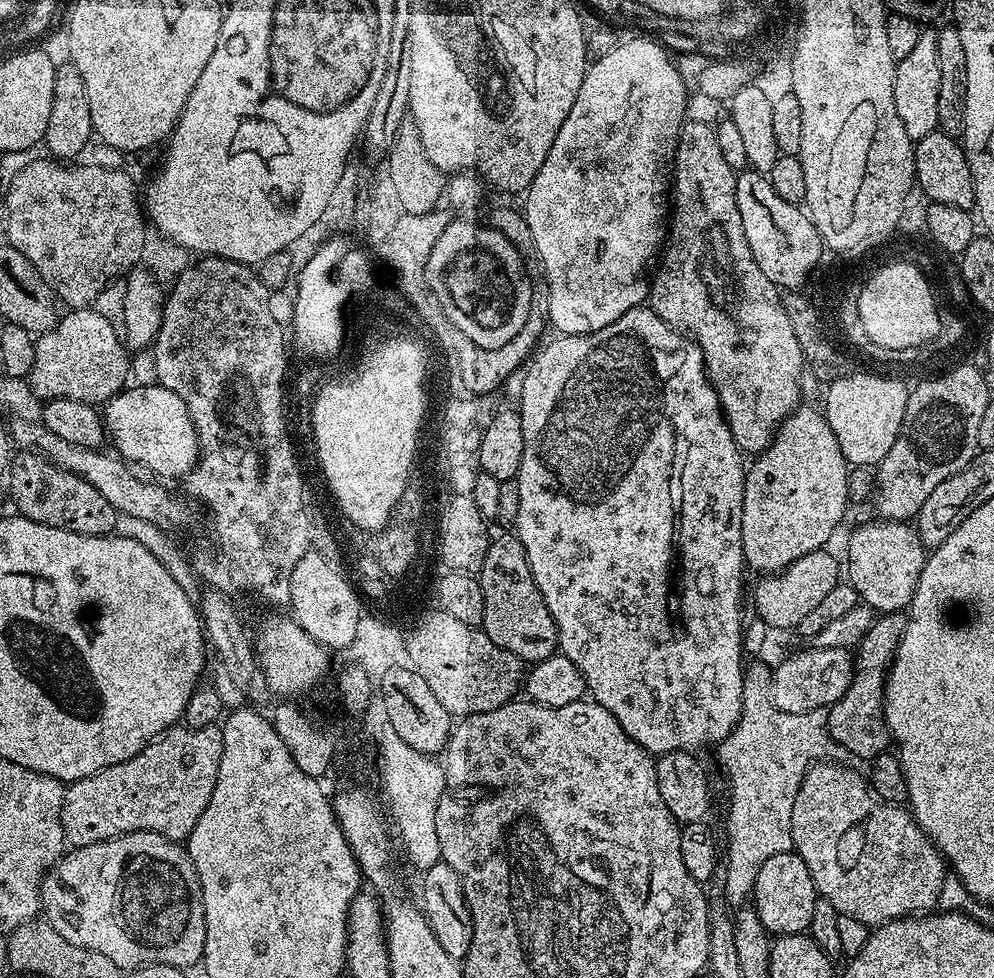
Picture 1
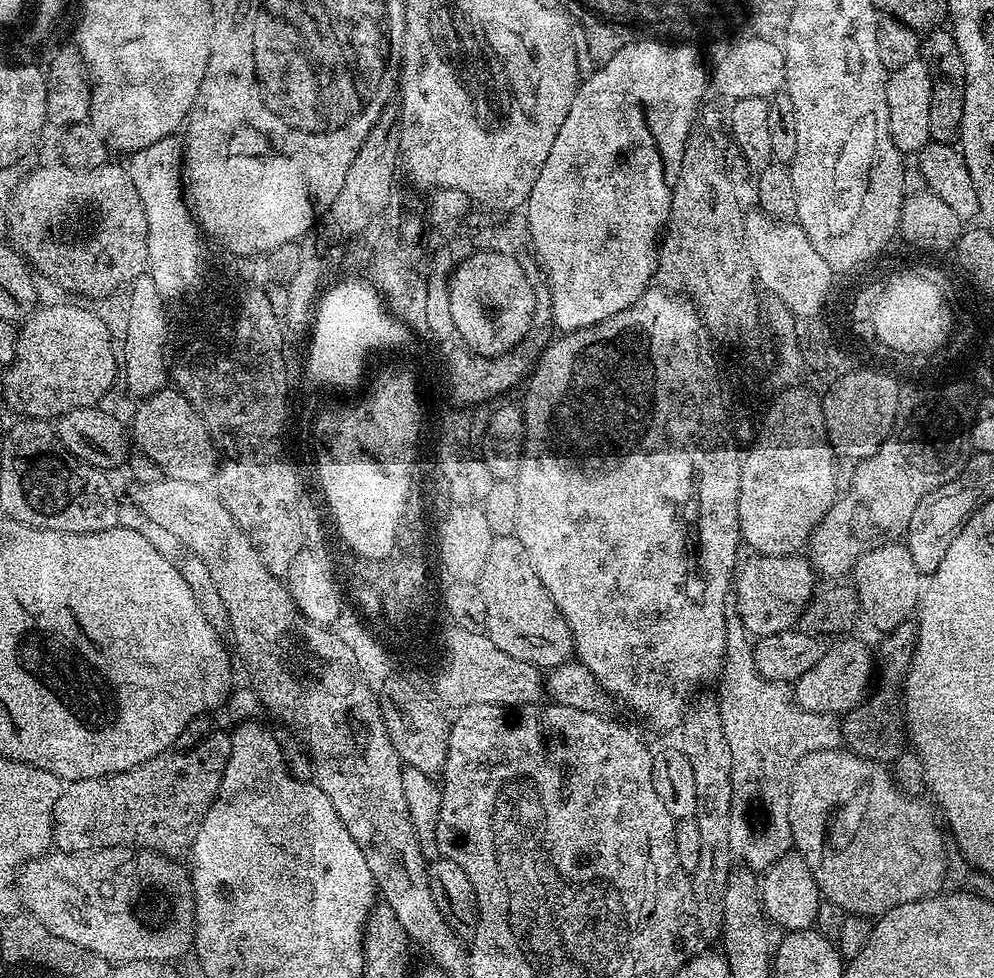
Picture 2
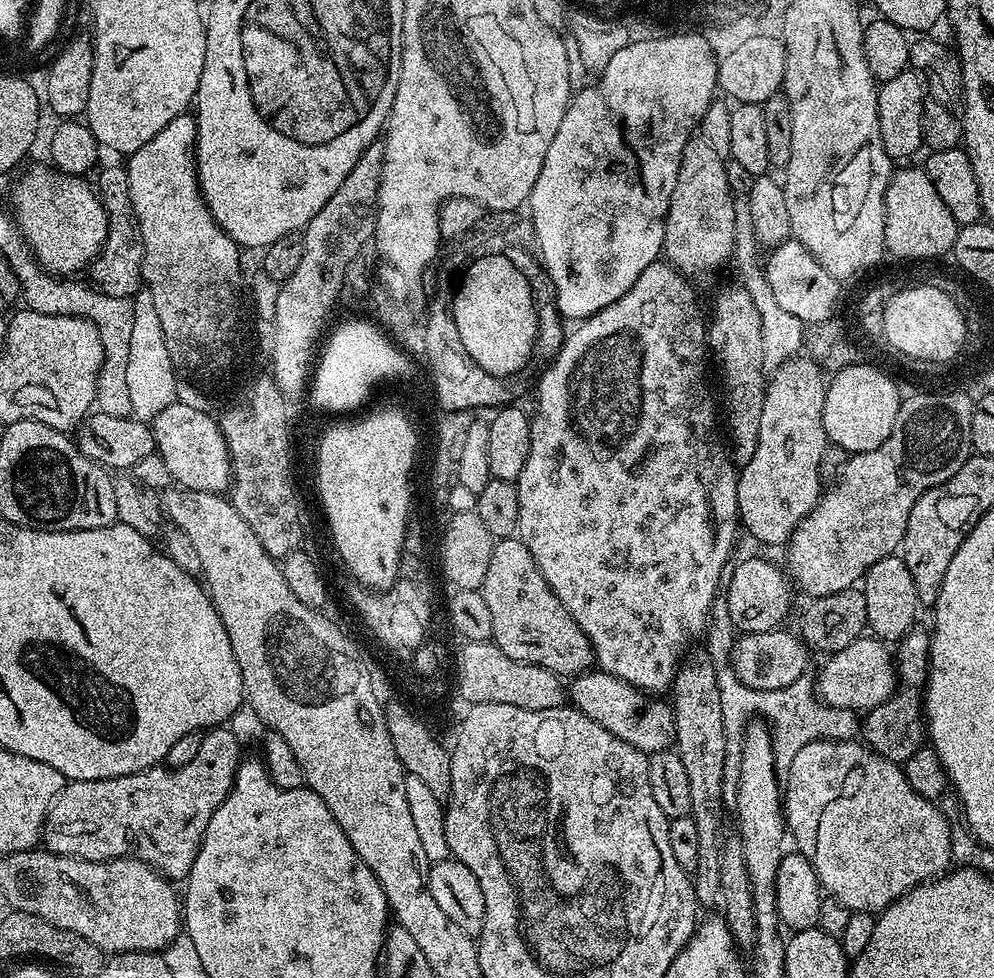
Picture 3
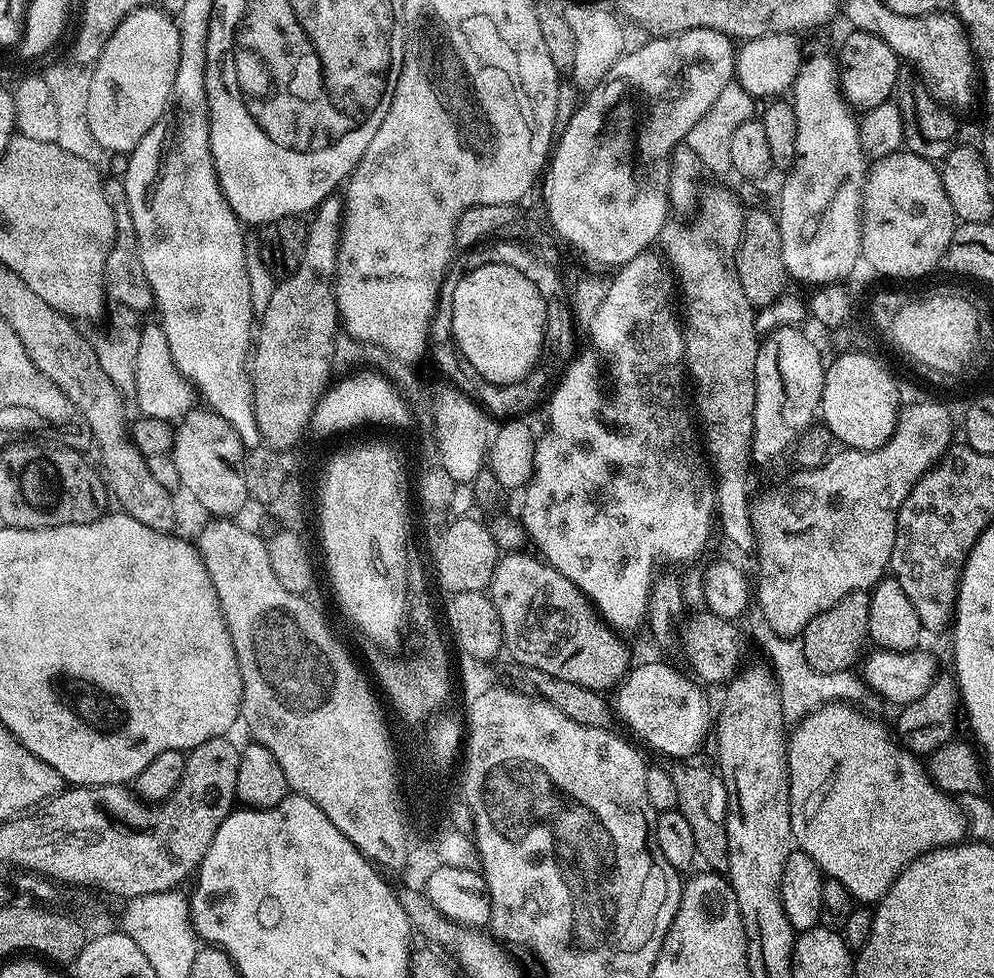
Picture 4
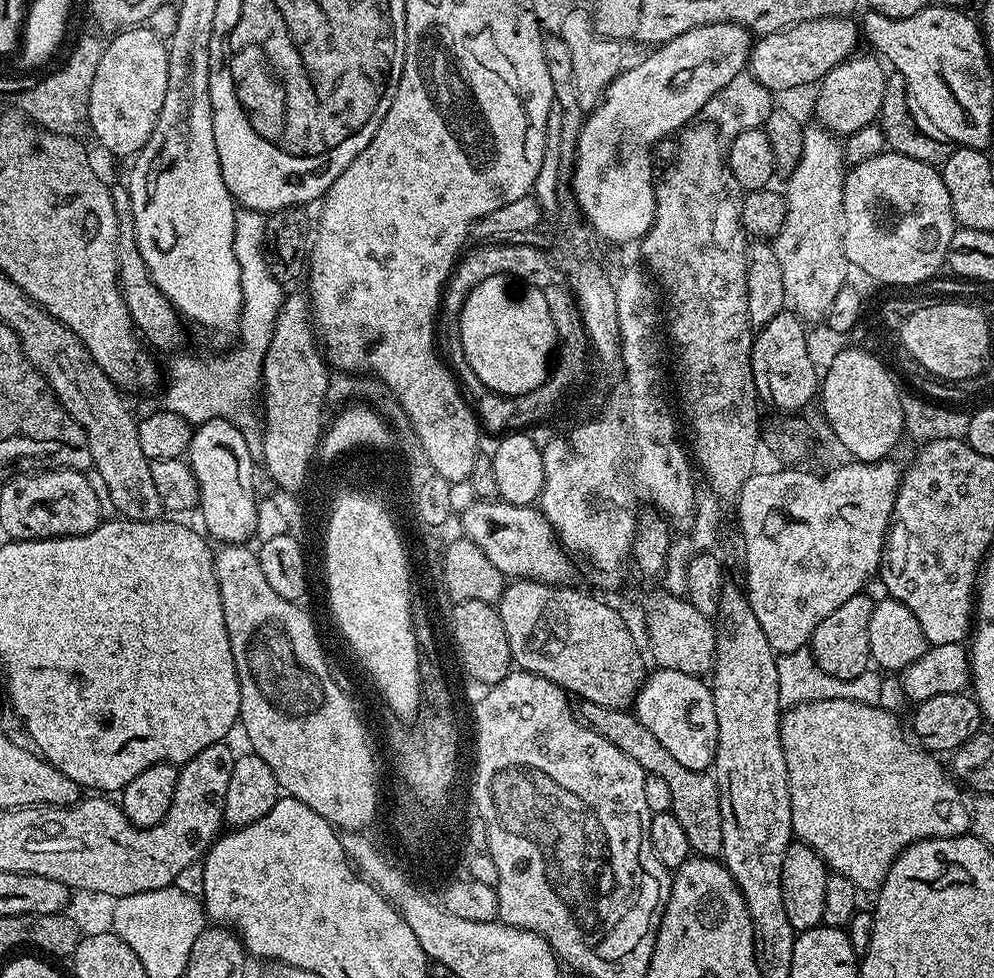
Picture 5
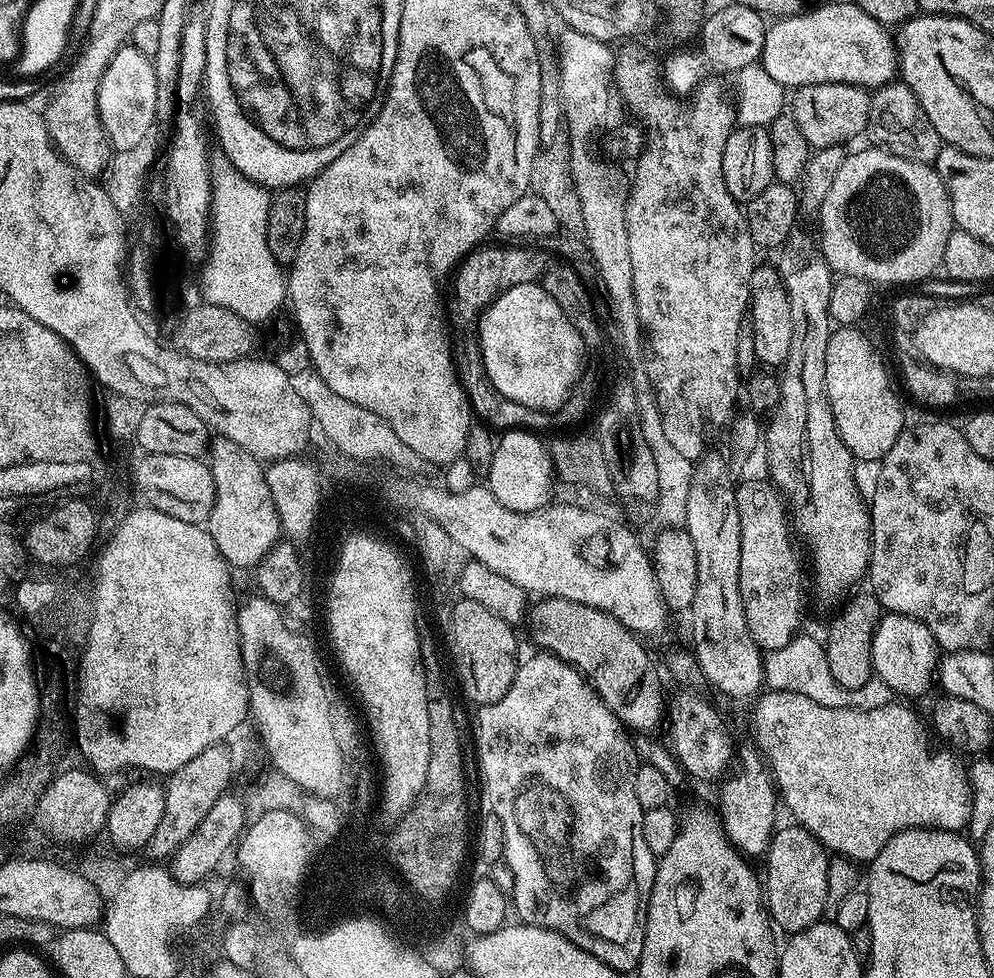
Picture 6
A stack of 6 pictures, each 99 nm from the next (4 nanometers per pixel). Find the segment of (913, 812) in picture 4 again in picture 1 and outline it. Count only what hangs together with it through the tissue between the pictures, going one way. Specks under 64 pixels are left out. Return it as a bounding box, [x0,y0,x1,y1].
[792,762,946,926]

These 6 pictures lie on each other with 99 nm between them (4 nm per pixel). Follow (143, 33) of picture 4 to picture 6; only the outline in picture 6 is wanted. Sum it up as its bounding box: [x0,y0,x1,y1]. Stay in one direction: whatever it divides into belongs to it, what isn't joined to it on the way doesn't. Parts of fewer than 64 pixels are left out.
[98,46,158,151]

